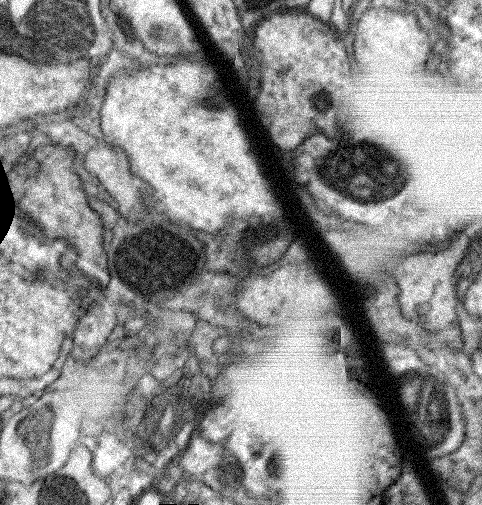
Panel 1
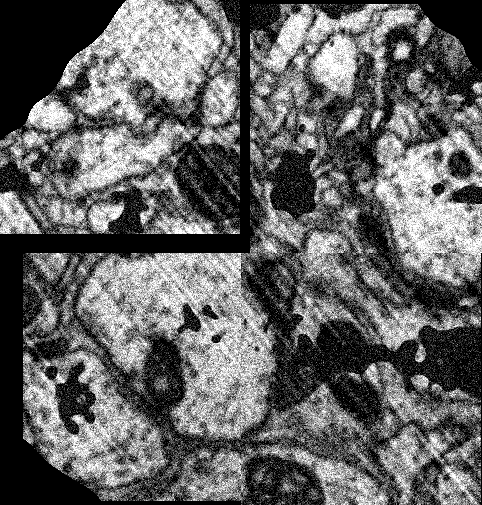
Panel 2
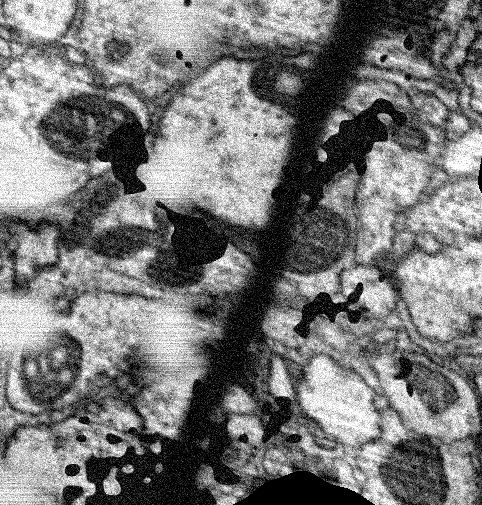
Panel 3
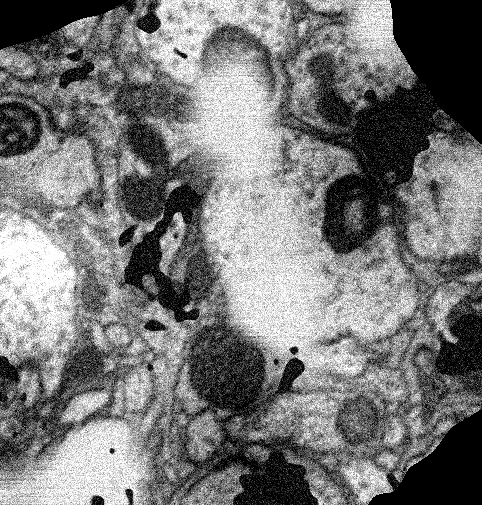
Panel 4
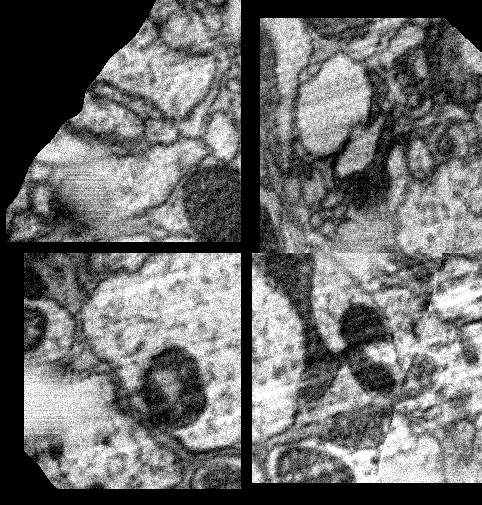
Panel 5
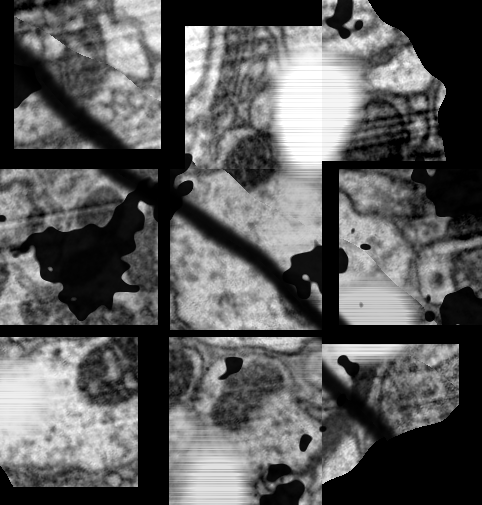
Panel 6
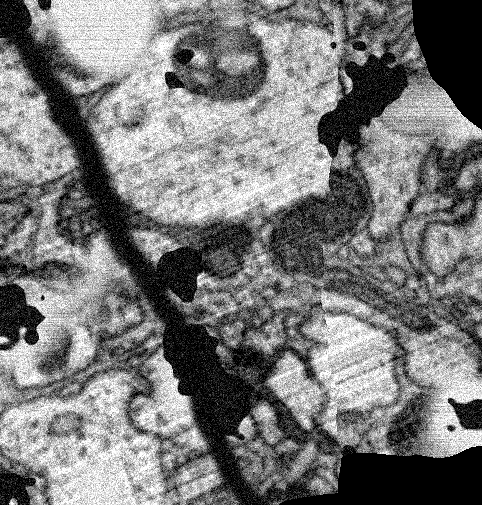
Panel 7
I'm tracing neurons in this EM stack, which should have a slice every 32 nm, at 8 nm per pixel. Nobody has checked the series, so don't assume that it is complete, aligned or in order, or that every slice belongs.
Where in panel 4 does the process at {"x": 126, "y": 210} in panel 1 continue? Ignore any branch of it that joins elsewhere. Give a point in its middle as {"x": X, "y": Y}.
{"x": 344, "y": 357}

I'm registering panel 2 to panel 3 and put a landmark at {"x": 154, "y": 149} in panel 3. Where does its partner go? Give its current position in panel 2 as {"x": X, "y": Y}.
{"x": 262, "y": 429}

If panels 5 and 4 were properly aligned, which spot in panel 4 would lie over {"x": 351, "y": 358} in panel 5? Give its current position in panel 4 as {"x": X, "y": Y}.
{"x": 164, "y": 172}

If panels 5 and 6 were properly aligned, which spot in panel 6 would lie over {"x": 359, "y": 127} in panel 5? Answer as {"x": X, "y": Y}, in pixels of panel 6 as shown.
{"x": 125, "y": 24}

